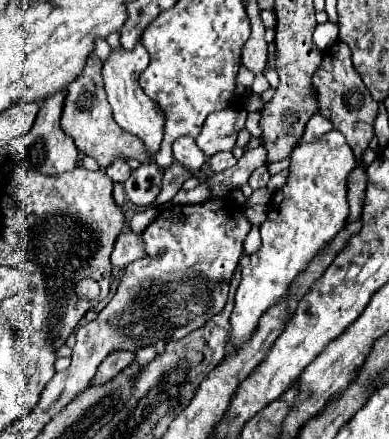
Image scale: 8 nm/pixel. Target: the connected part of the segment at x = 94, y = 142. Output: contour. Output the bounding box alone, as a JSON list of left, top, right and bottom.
[61,54,149,168]

